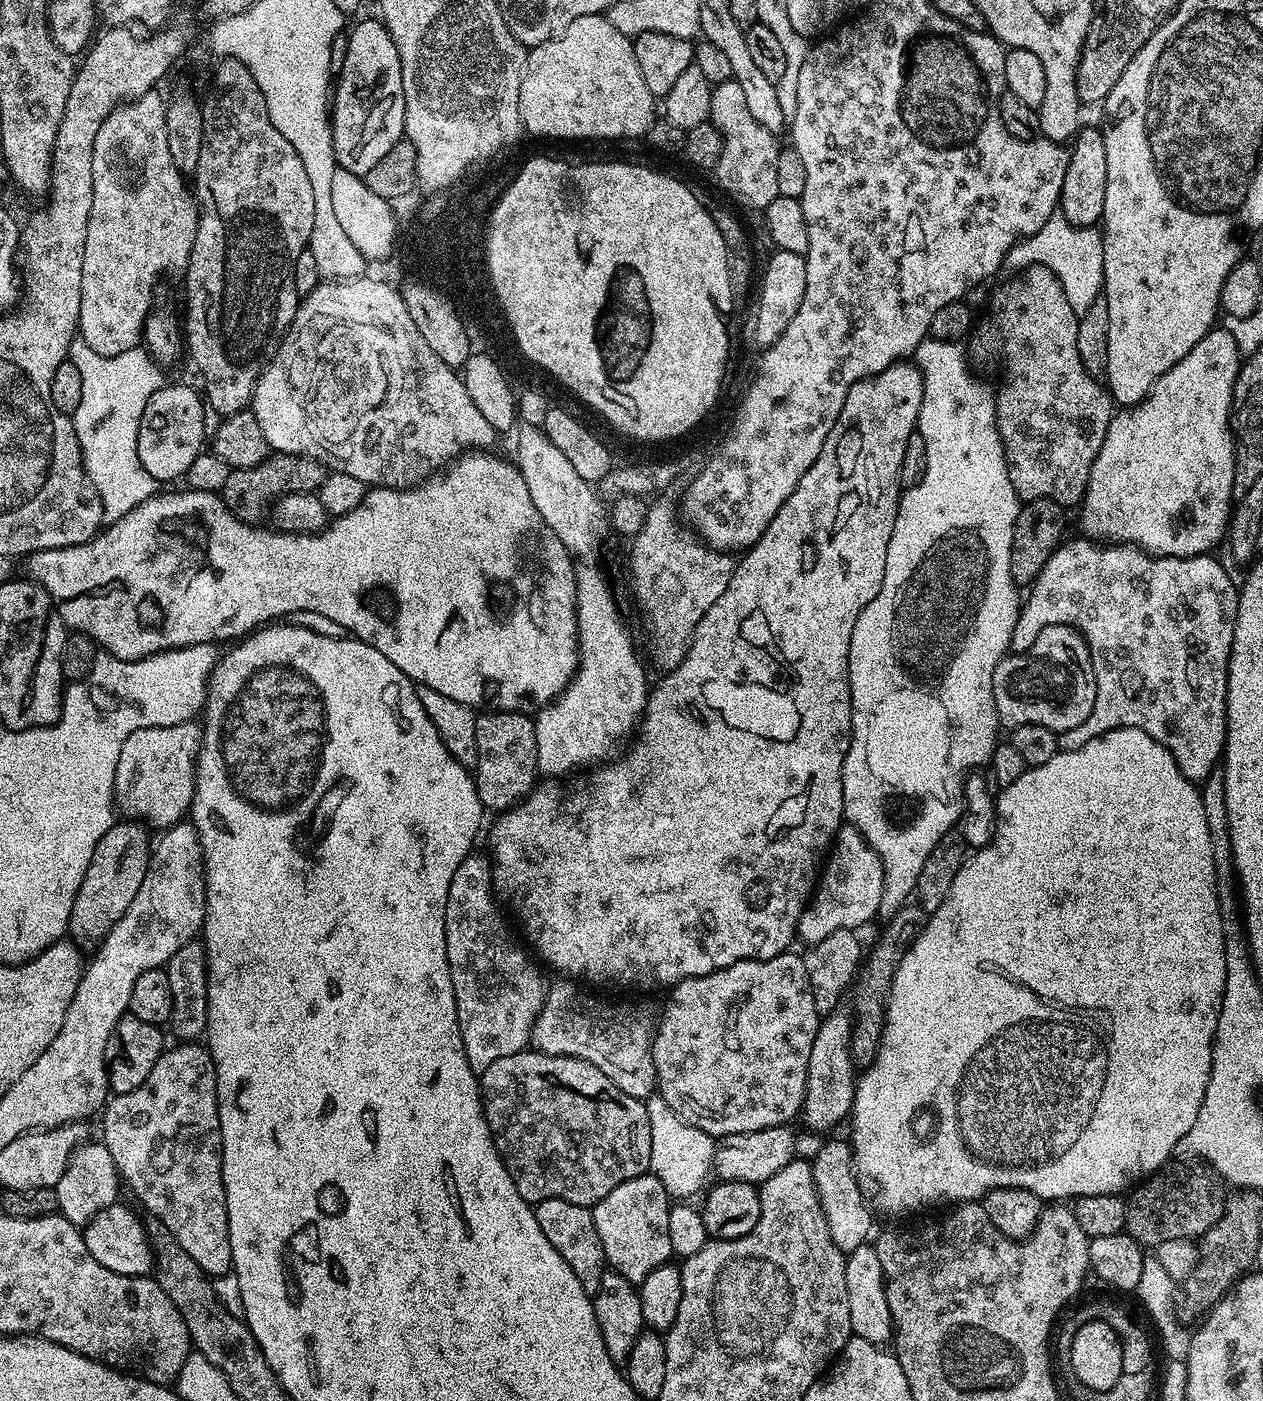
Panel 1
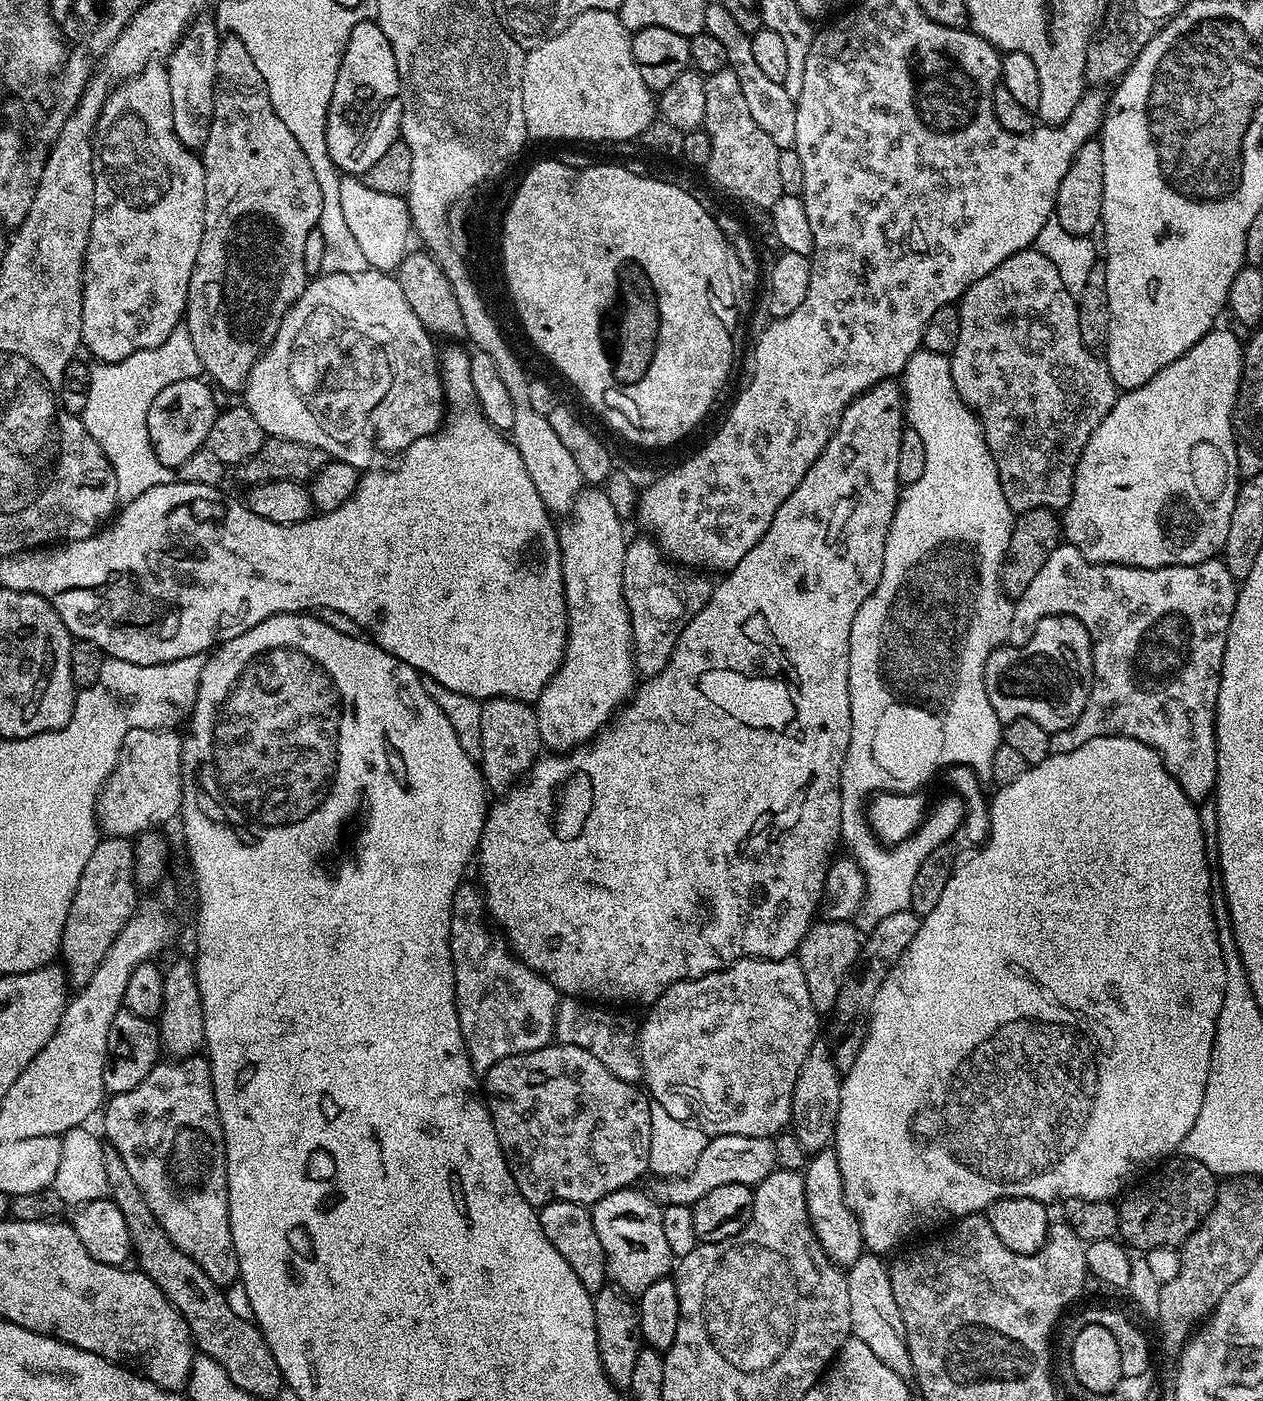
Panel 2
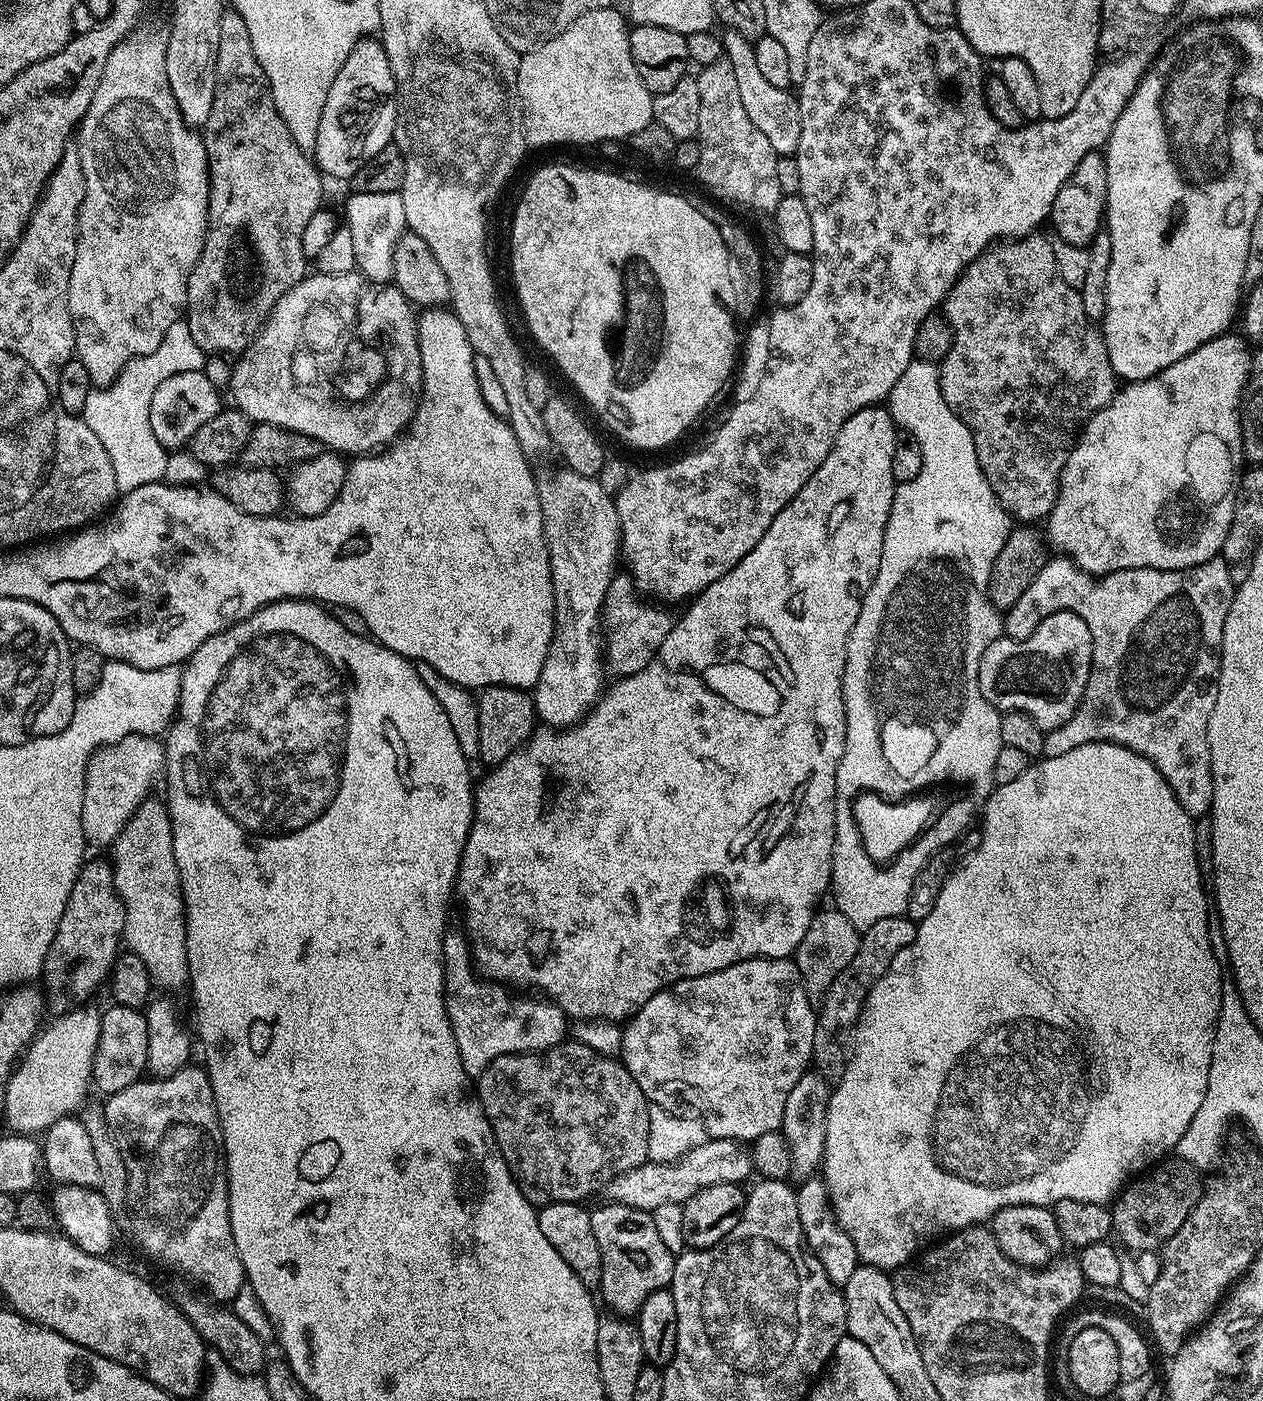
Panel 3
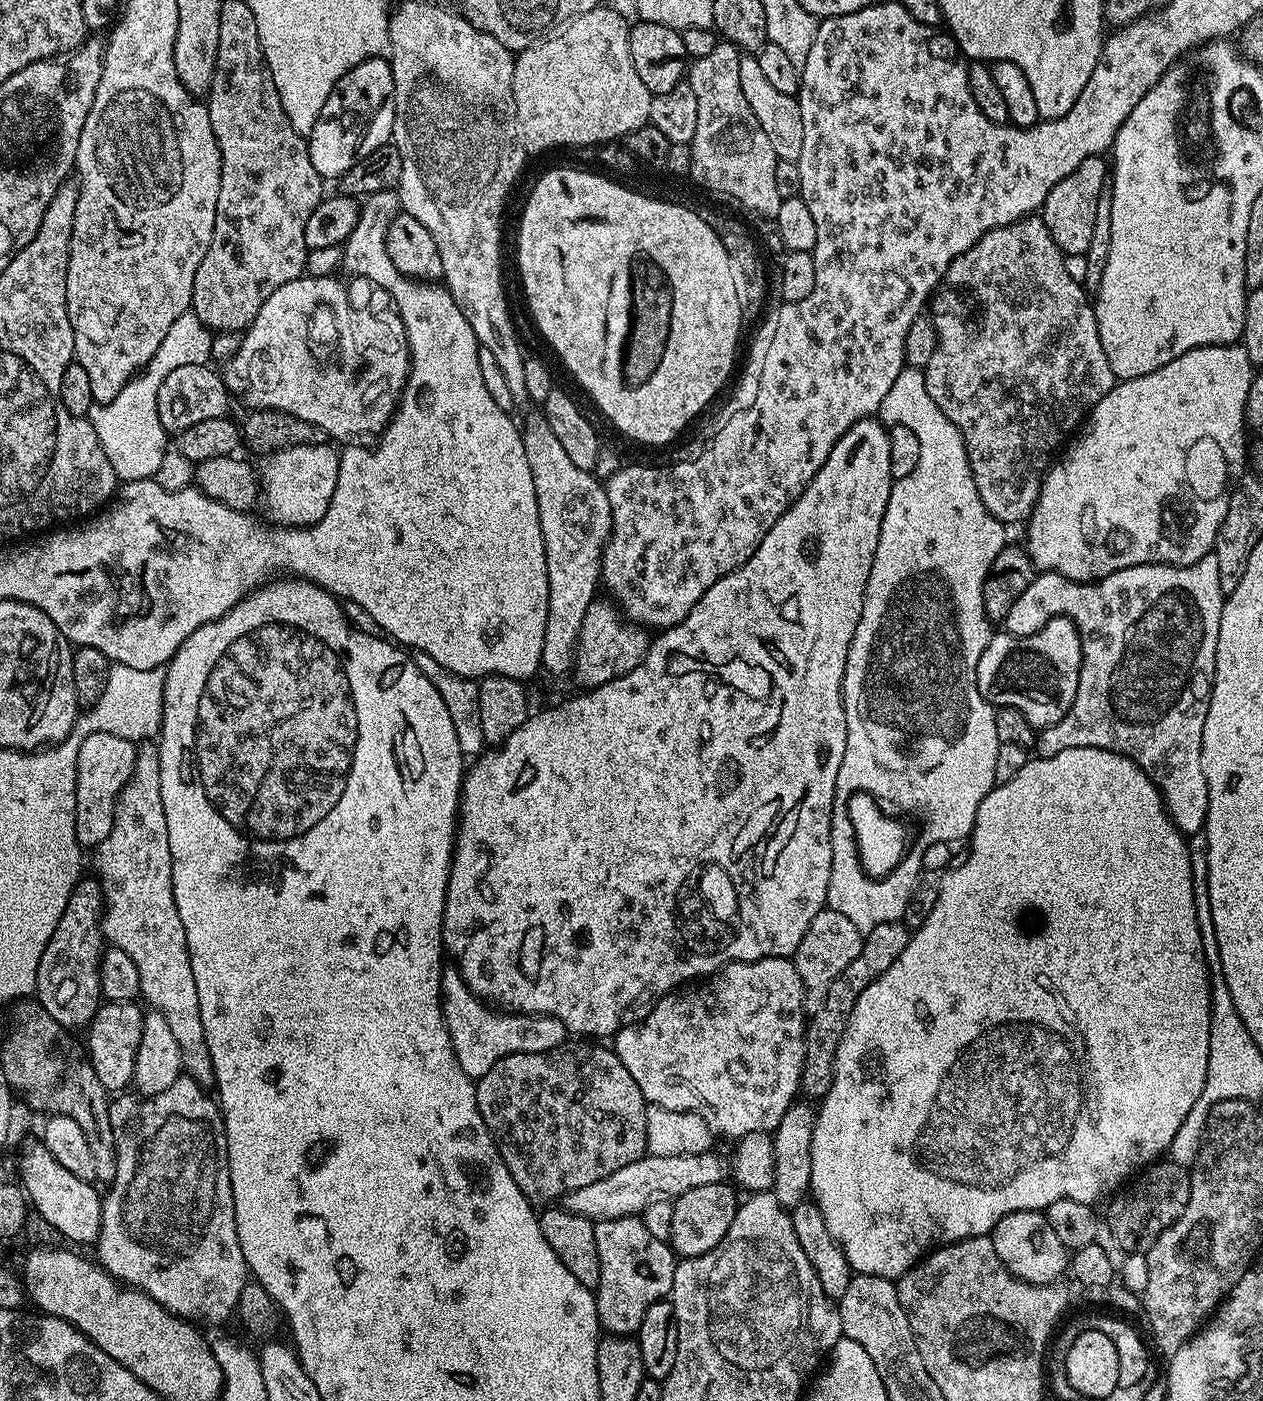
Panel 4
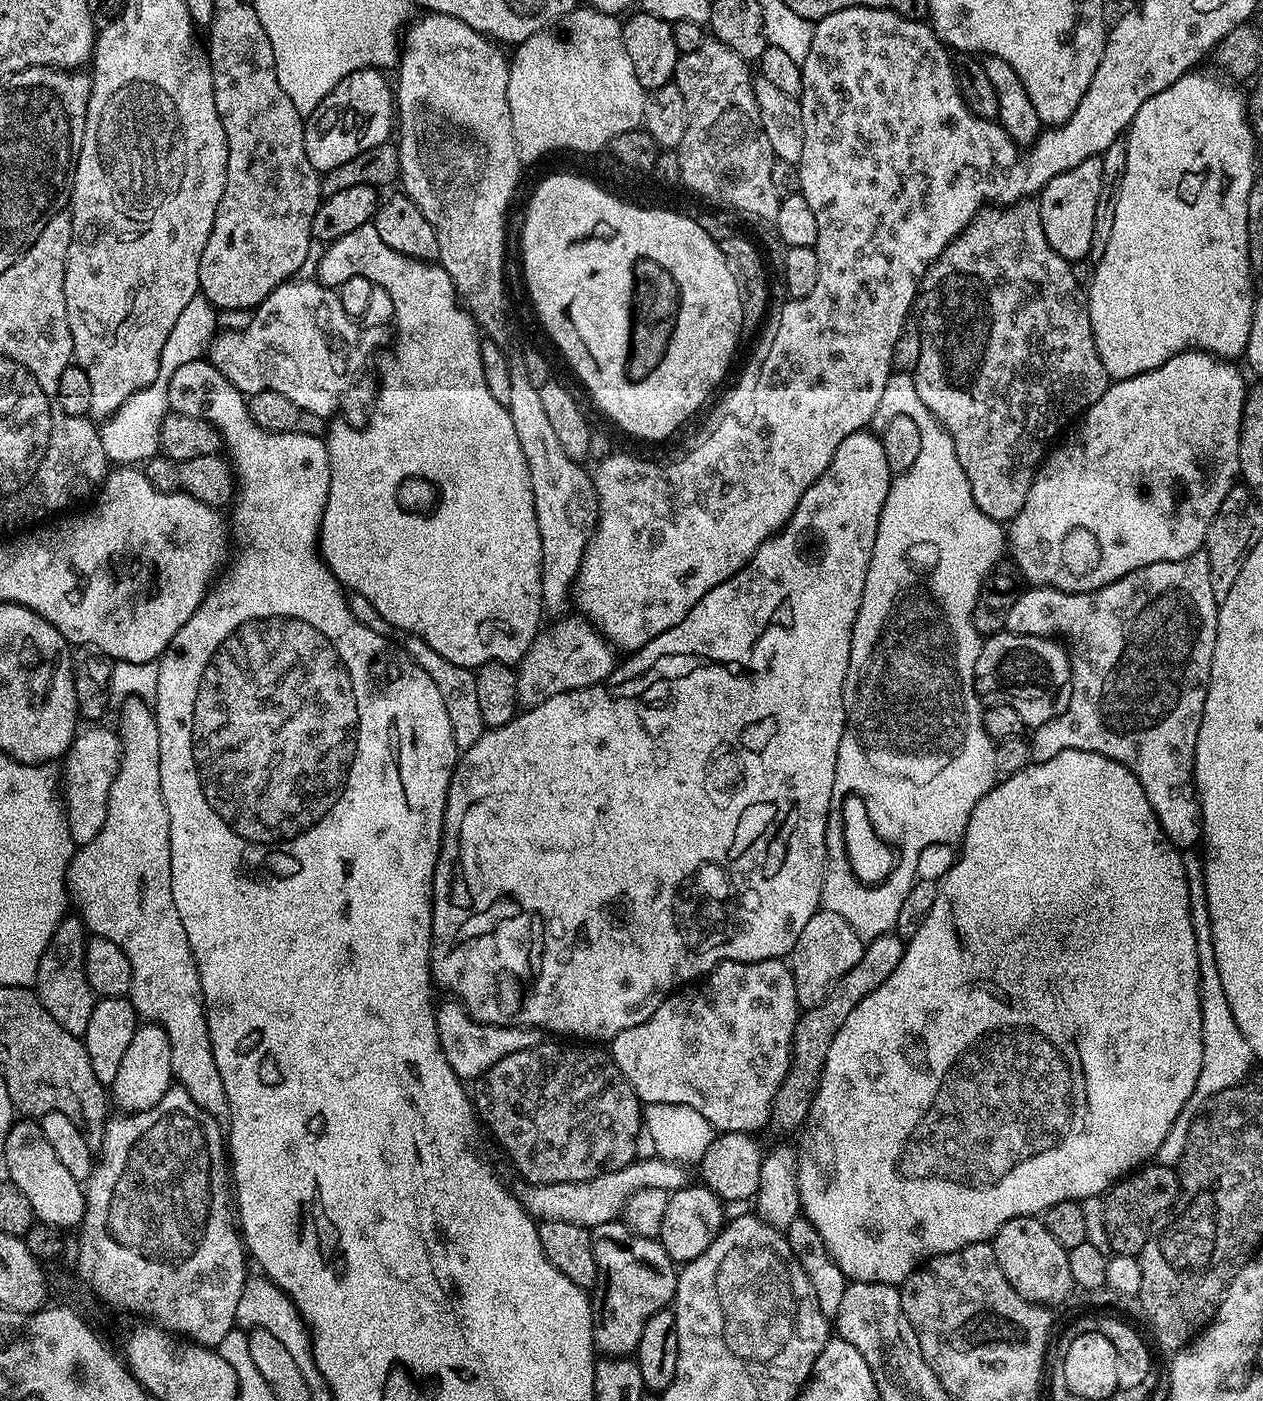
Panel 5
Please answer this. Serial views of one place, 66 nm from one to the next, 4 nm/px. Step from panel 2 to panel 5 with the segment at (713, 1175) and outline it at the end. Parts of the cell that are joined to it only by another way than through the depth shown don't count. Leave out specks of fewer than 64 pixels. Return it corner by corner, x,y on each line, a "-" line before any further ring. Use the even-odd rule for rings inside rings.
637,1158
622,1170
607,1172
586,1182
554,1182
553,1184
524,1182
521,1183
520,1189
518,1187
515,1189
514,1195
520,1199
520,1205
537,1221
574,1222
574,1226
582,1226
590,1230
594,1226
617,1219
623,1213
624,1203
633,1192
657,1188
671,1194
677,1188
683,1188
689,1183
688,1176
684,1173
687,1172
685,1165
676,1164
672,1160
651,1159

